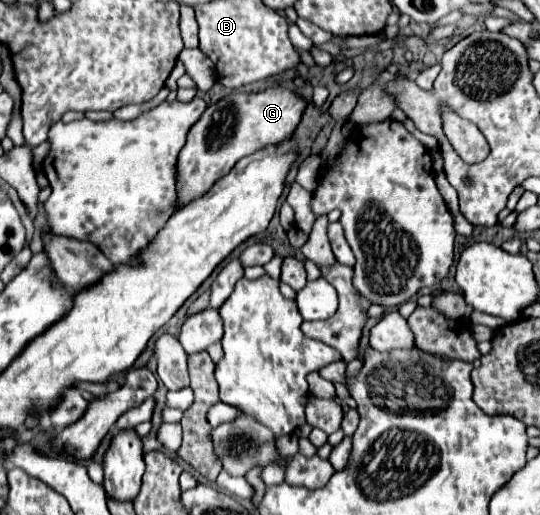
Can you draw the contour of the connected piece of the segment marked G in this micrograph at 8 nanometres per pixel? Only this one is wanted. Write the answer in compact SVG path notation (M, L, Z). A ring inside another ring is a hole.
M268 87L264 91L256 91L256 93L244 93L244 91L232 91L228 93L224 99L220 99L218 103L210 105L202 117L192 125L190 133L188 133L188 141L186 147L180 151L178 157L178 197L184 203L190 203L198 197L202 197L220 177L224 177L238 159L252 155L254 151L272 145L272 143L284 143L286 139L292 137L296 125L302 119L302 113L306 109L306 99L300 97L294 91L288 91L284 87Z

